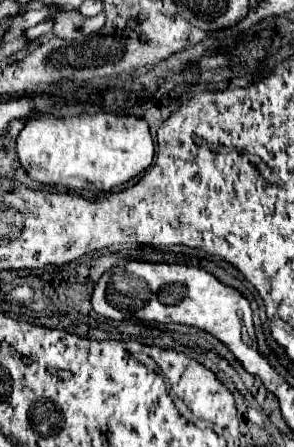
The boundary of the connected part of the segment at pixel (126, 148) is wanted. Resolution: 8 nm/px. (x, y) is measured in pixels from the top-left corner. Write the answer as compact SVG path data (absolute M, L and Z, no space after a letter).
M84 113L70 115L62 119L54 117L34 117L18 135L18 157L28 177L40 185L64 187L70 191L88 191L90 195L110 193L114 187L130 181L150 167L154 159L154 143L148 131L148 123L134 115L100 115Z

